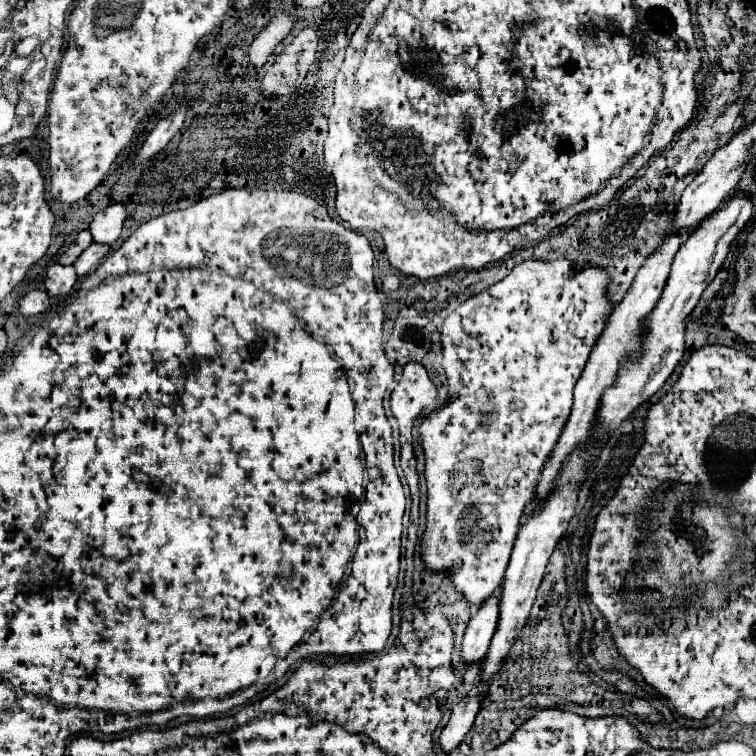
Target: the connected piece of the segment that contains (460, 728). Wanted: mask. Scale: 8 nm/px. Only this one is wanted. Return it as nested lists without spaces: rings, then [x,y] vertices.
[[[477,693],[463,697],[455,705],[449,723],[441,731],[441,749],[445,753],[453,751],[453,747],[457,747],[457,743],[461,743],[461,739],[465,739],[465,735],[473,727],[473,721],[475,721],[479,709],[481,709],[481,701],[479,701]]]

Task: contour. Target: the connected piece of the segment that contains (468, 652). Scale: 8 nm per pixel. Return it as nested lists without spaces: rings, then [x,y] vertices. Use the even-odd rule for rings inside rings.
[[[503,585],[497,587],[497,591],[481,603],[481,607],[473,613],[465,637],[463,637],[463,657],[467,661],[477,661],[479,657],[487,655],[489,643],[493,639],[493,633],[497,629],[497,619],[499,619],[499,601],[501,601],[501,591]]]

